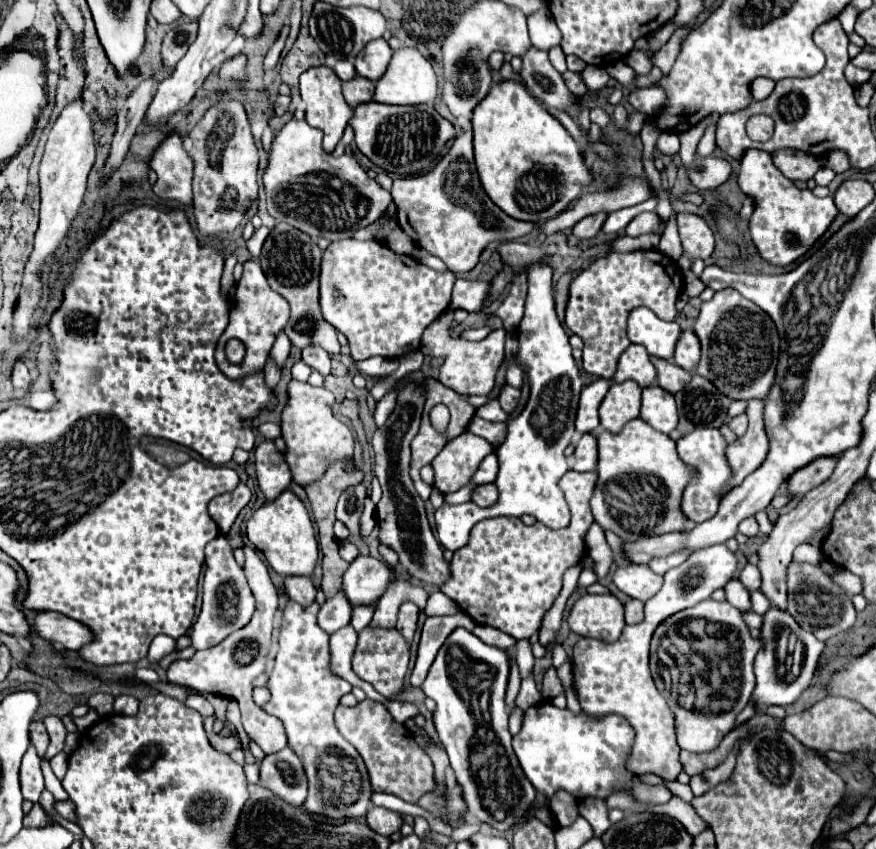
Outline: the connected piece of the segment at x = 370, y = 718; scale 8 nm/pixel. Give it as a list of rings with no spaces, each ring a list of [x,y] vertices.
[[[366,698],[352,708],[338,706],[336,728],[362,756],[374,792],[388,792],[404,802],[418,802],[422,794],[434,788],[434,764],[430,756],[416,744],[412,732],[404,724],[398,724],[380,702]]]

